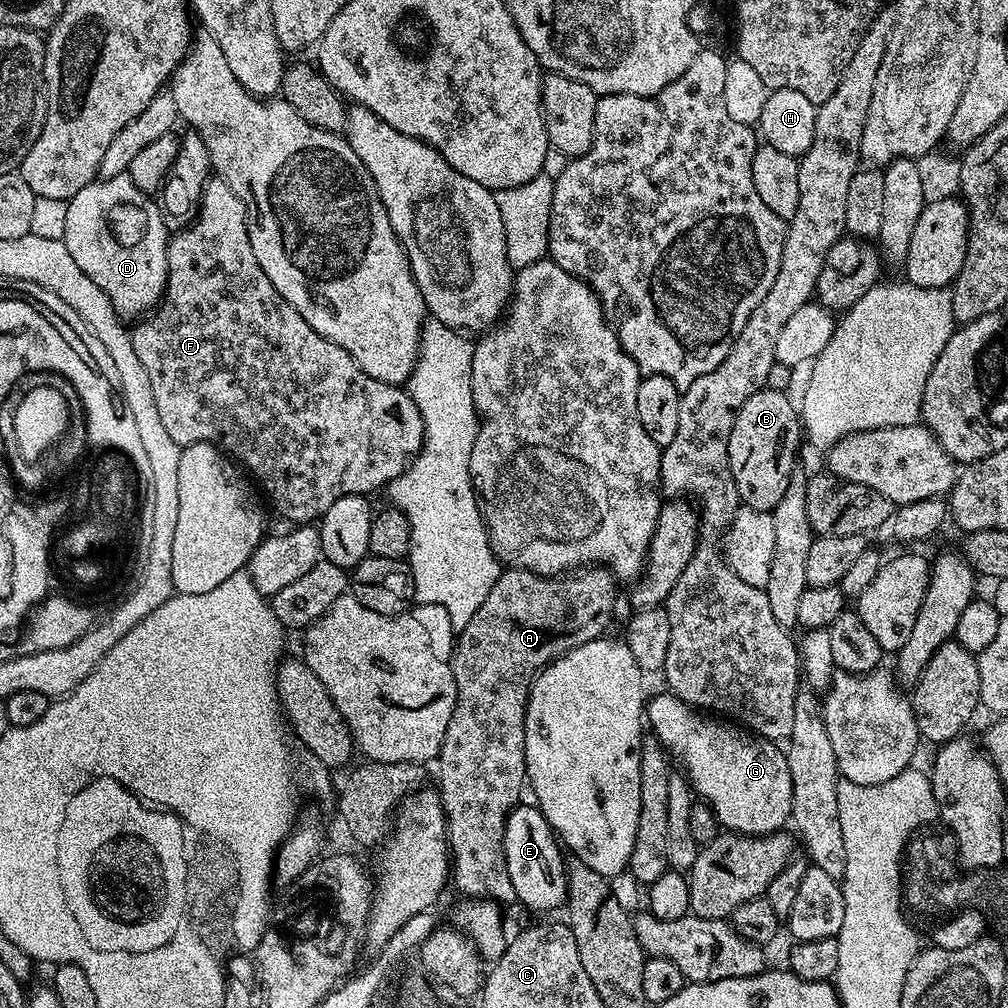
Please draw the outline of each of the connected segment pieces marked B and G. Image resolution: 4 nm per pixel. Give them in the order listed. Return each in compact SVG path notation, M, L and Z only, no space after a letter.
M763 388L751 395L742 406L742 410L738 412L730 434L727 456L730 458L731 474L734 475L741 503L745 507L758 509L760 512L772 511L778 504L789 486L792 472L798 462L796 454L800 440L802 444L802 420L797 405L795 408L789 398L787 393L769 388Z
M663 694L647 701L646 724L651 735L660 740L669 757L684 763L683 775L691 784L691 790L703 803L712 808L716 821L727 831L738 832L746 836L767 836L769 832L778 832L788 824L791 817L791 778L787 766L785 749L779 743L749 732L747 728L735 723L713 718L697 710L677 696Z

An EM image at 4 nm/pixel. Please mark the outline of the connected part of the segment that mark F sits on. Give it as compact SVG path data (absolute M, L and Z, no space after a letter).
M209 179L204 187L200 213L196 219L186 228L179 229L168 242L168 281L164 287L164 297L160 299L151 314L135 321L131 329L134 351L137 352L146 375L150 377L150 387L154 394L154 402L158 405L158 414L162 418L162 426L170 433L170 438L182 446L191 446L200 442L215 444L223 450L233 461L241 460L243 471L258 485L259 491L268 495L272 508L280 516L285 516L296 526L304 526L309 522L319 521L321 516L338 502L343 496L362 496L373 494L379 490L387 489L394 478L398 478L408 469L412 458L420 452L424 444L424 423L422 414L418 414L418 406L414 406L411 396L403 387L386 382L378 382L378 378L370 378L334 342L322 338L308 325L306 318L290 306L274 290L274 282L266 278L262 266L258 266L258 258L254 258L254 246L250 246L250 234L248 233L248 213L244 210L242 198L230 190L230 186L222 179Z

